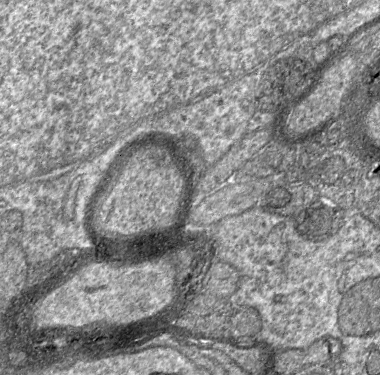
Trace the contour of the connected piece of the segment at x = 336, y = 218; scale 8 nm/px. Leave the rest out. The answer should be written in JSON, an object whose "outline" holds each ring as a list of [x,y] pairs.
{"outline":[[[323,196],[294,215],[295,228],[303,237],[320,241],[335,234],[345,220],[345,210]]]}

